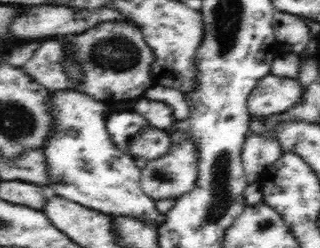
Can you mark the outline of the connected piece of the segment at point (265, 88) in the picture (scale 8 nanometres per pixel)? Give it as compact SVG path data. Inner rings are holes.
M266 75L249 94L248 114L250 117L282 114L296 106L301 96L302 87L298 78Z

